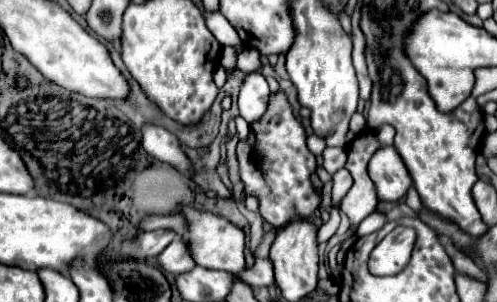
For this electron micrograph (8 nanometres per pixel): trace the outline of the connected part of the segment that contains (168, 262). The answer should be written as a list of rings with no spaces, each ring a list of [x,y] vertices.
[[[178,236],[162,254],[160,254],[158,260],[160,260],[162,270],[172,272],[172,274],[190,272],[190,270],[196,266],[188,242],[186,242],[184,238],[180,238],[180,236]]]

